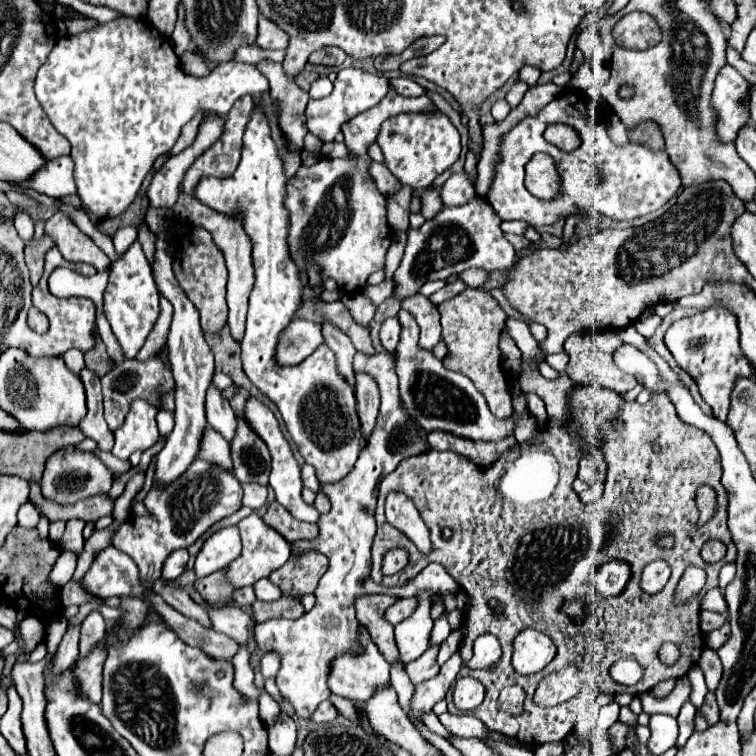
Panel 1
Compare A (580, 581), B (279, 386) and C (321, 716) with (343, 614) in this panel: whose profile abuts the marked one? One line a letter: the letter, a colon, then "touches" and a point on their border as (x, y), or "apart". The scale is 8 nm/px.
A: touches (376, 533)
B: touches (349, 472)
C: touches (316, 707)

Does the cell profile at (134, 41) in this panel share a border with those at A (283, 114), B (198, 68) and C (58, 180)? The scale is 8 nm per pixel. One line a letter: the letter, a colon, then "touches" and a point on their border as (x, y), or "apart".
A: touches (264, 76)
B: touches (189, 74)
C: touches (73, 173)

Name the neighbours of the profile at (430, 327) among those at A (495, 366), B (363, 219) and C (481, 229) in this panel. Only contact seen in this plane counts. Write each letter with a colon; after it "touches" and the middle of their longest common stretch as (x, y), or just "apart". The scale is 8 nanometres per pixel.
A: touches (440, 323)
B: apart
C: touches (409, 296)

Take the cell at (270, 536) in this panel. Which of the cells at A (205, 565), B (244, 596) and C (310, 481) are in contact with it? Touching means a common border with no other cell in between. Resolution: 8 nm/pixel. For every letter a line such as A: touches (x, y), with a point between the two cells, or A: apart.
A: touches (240, 549)
B: touches (244, 586)
C: apart

